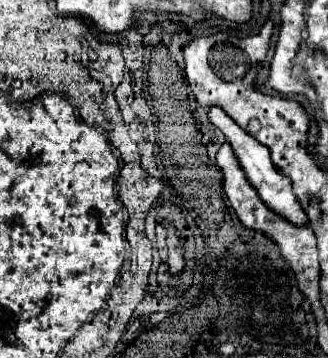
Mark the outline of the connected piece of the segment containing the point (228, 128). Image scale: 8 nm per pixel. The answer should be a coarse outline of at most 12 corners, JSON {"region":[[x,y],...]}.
{"region":[[208,109],[248,181],[274,213],[306,225],[270,151],[222,109]]}

